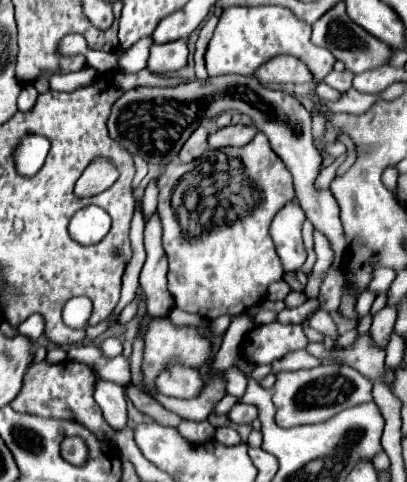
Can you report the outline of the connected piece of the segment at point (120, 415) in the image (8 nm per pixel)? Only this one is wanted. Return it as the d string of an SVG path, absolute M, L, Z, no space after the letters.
M98 378L94 398L96 398L98 406L102 408L106 422L114 430L124 430L126 428L126 402L124 402L122 386Z

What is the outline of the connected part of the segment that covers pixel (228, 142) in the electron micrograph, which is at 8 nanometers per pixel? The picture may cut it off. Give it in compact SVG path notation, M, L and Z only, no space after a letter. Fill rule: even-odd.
M230 124L214 134L210 134L208 144L210 148L222 148L222 146L244 146L256 136L254 126L244 126L244 124Z

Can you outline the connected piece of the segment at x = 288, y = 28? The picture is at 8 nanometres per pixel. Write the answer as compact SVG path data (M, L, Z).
M230 6L224 8L220 22L216 26L216 32L208 44L206 52L206 68L208 76L224 76L224 74L244 74L252 76L262 64L272 60L280 54L290 54L300 58L310 72L314 74L314 80L324 80L326 74L332 72L334 56L326 48L316 48L310 42L310 30L312 26L298 20L290 10L282 6Z

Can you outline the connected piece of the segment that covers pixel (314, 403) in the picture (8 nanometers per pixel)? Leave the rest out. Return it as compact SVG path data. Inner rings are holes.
M318 366L312 370L296 370L296 372L278 372L276 382L272 386L272 402L276 408L276 424L280 428L292 428L300 424L316 424L326 422L330 416L338 412L372 402L372 382L364 376L354 376L354 368L350 366Z

